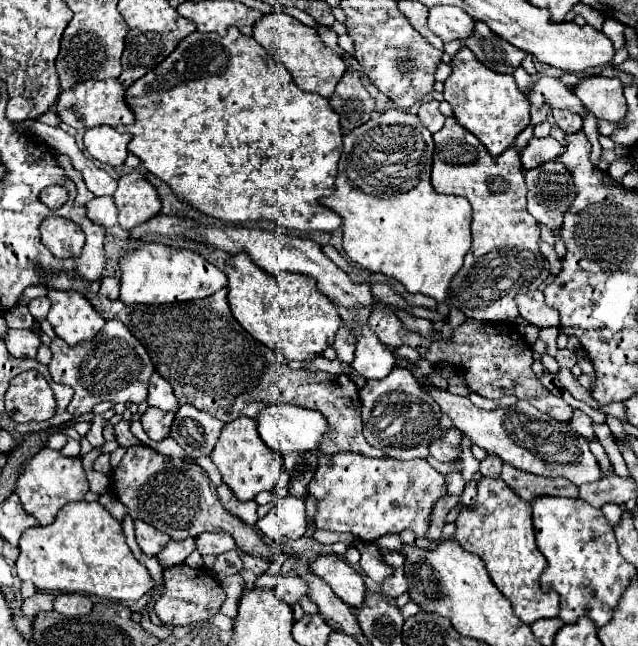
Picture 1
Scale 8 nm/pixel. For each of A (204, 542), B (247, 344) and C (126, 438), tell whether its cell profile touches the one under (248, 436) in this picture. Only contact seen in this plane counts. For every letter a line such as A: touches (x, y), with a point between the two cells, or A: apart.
A: apart
B: touches (240, 416)
C: apart

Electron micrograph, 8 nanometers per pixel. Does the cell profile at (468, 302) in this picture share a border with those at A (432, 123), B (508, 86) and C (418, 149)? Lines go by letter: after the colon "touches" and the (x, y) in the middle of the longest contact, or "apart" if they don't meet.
A: touches (441, 127)
B: touches (479, 139)
C: touches (454, 195)

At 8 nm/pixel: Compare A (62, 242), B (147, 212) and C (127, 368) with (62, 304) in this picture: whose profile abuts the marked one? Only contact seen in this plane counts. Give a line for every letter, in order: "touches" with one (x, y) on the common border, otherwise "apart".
A: apart
B: apart
C: touches (83, 341)

